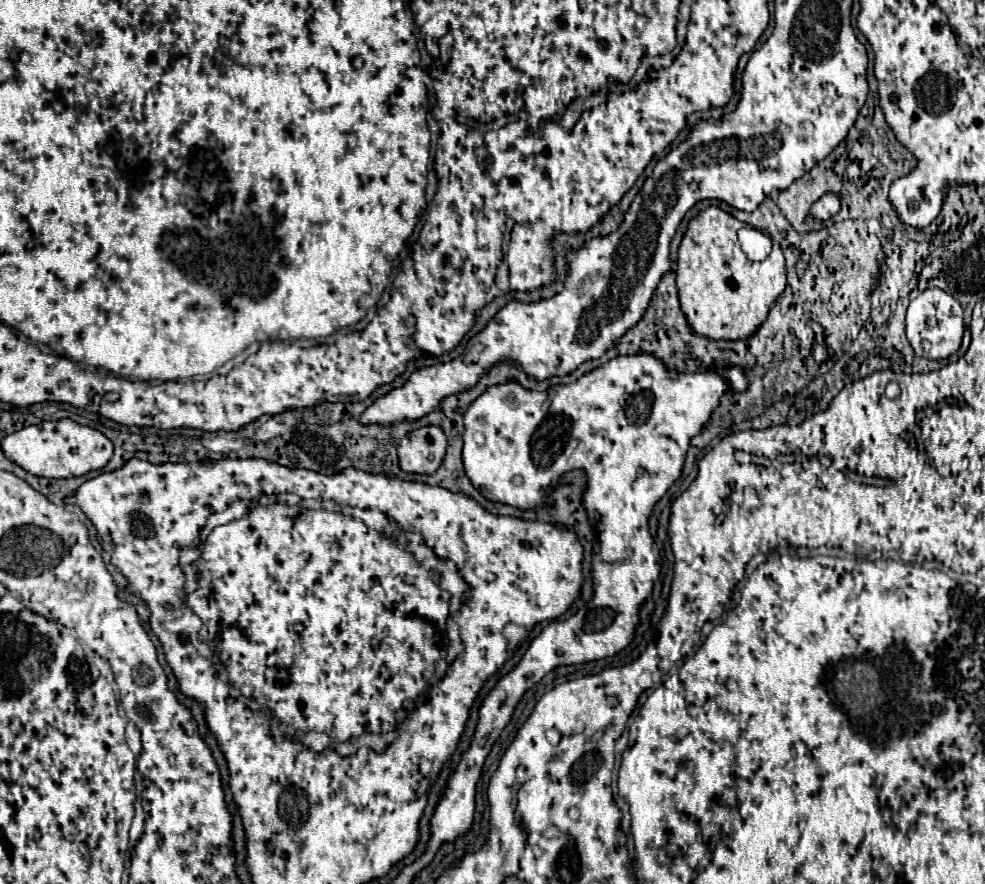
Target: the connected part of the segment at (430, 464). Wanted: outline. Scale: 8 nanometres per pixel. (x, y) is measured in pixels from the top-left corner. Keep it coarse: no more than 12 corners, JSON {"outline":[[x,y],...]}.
{"outline":[[436,426],[406,434],[398,446],[404,472],[434,474],[446,454]]}

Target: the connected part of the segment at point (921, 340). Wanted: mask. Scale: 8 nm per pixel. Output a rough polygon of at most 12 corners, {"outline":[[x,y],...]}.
{"outline":[[940,288],[910,302],[906,336],[918,356],[958,352],[963,308]]}

